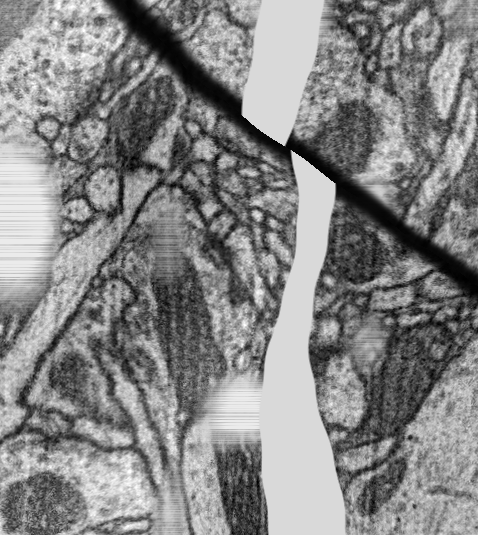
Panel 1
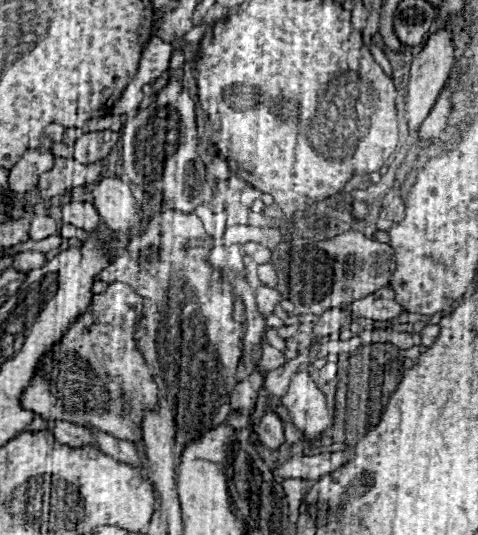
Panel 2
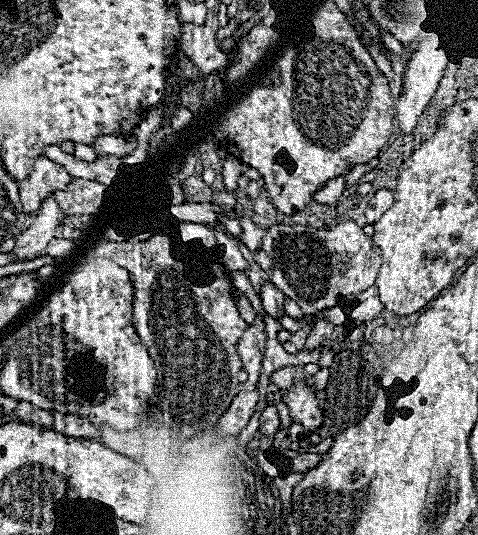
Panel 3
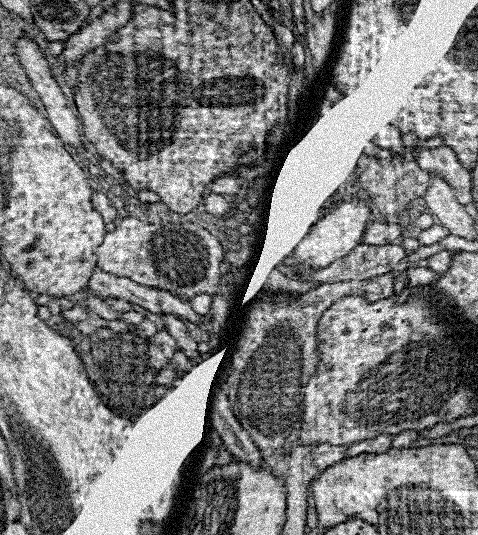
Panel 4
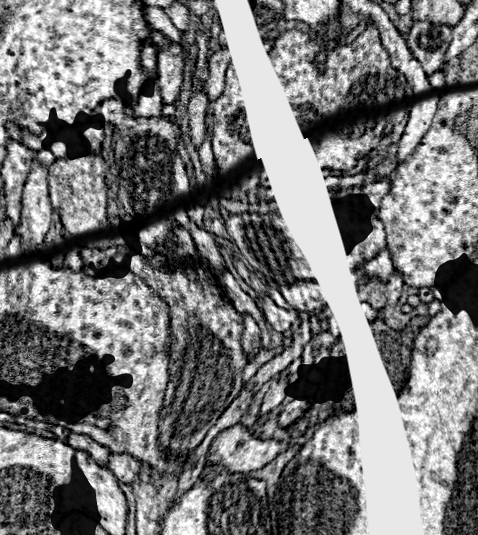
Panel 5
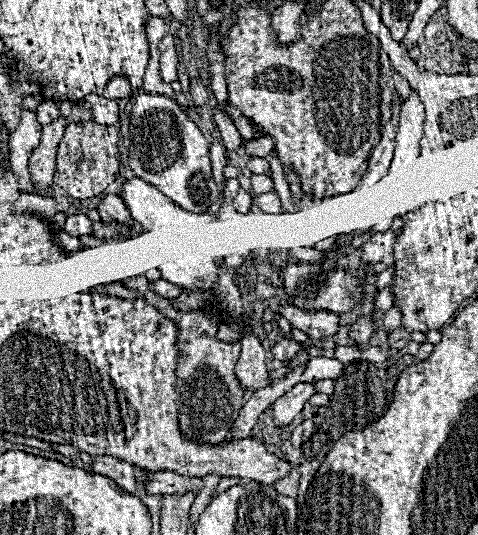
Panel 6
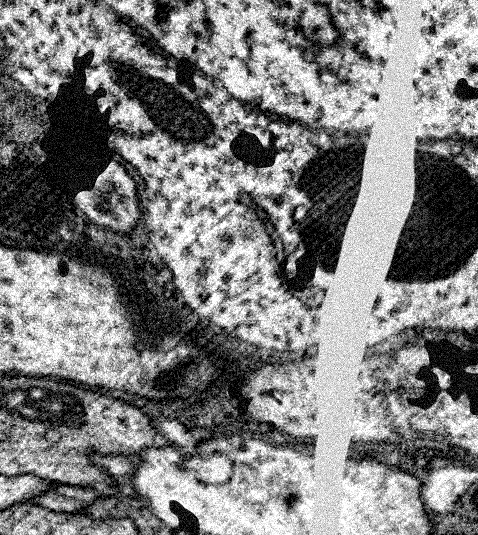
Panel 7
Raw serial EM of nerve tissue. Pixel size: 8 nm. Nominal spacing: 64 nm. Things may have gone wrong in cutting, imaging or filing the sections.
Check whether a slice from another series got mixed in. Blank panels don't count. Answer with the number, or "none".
7

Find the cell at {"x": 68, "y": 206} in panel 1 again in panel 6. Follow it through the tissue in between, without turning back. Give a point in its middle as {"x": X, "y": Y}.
{"x": 112, "y": 208}

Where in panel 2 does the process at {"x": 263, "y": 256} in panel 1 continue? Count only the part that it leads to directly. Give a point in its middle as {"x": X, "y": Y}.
{"x": 267, "y": 298}

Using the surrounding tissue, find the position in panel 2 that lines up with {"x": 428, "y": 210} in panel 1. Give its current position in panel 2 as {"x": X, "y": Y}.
{"x": 401, "y": 191}

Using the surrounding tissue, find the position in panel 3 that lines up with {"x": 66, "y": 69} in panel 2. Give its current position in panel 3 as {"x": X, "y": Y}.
{"x": 75, "y": 73}

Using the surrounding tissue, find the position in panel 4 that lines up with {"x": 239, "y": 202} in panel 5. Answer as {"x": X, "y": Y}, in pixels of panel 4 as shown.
{"x": 190, "y": 220}

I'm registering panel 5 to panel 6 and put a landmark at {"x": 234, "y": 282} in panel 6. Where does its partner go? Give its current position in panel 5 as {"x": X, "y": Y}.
{"x": 203, "y": 245}

